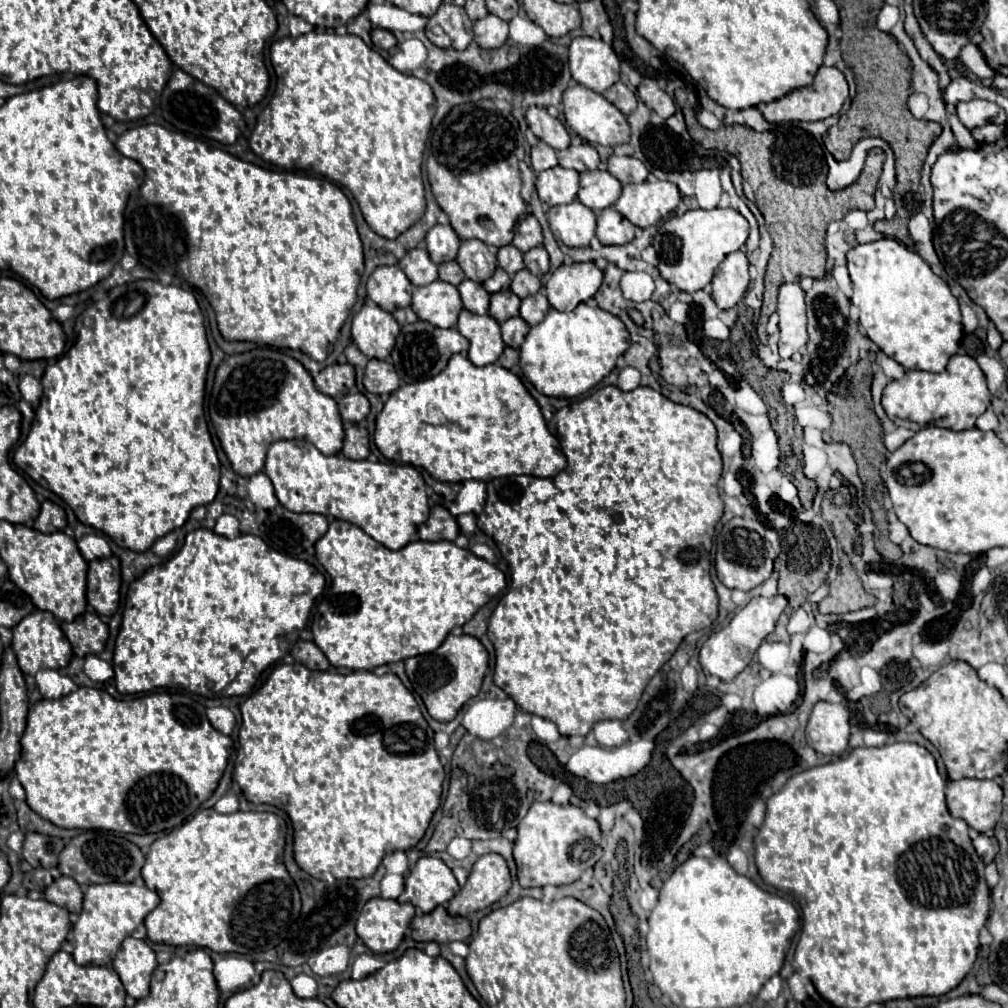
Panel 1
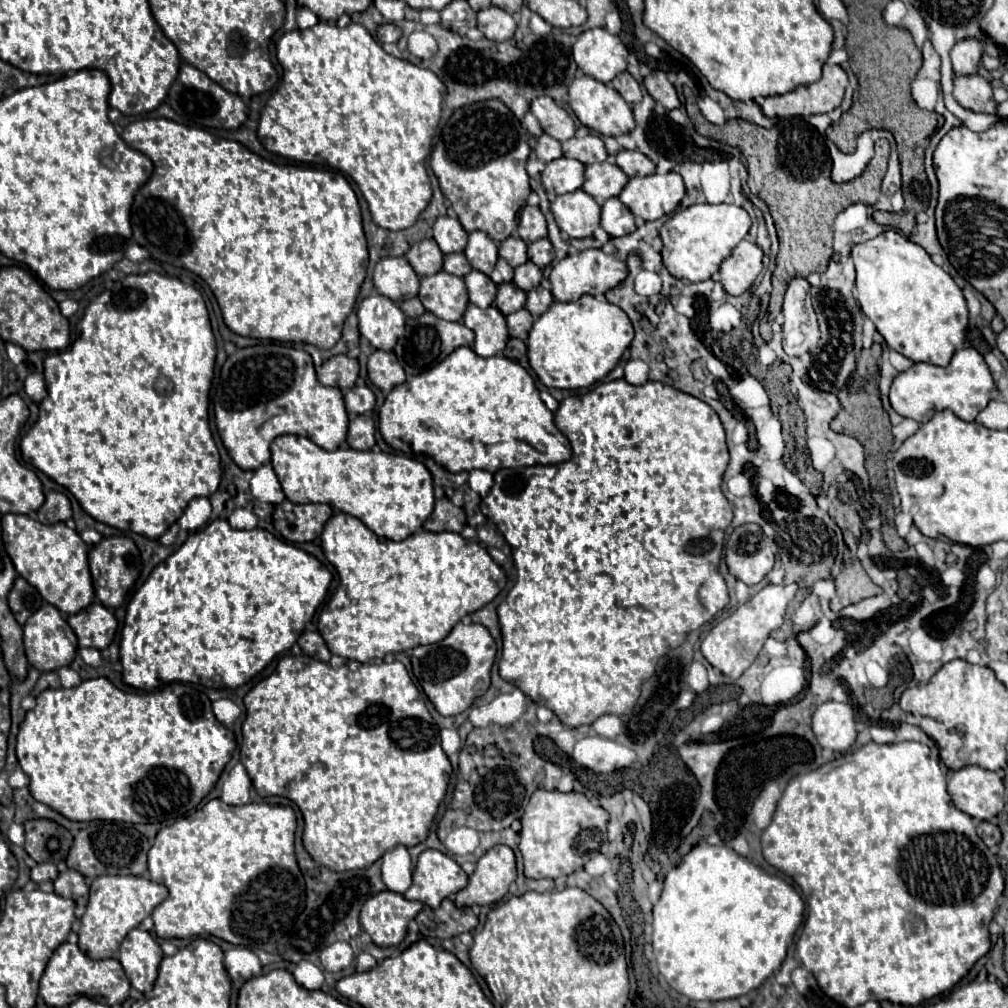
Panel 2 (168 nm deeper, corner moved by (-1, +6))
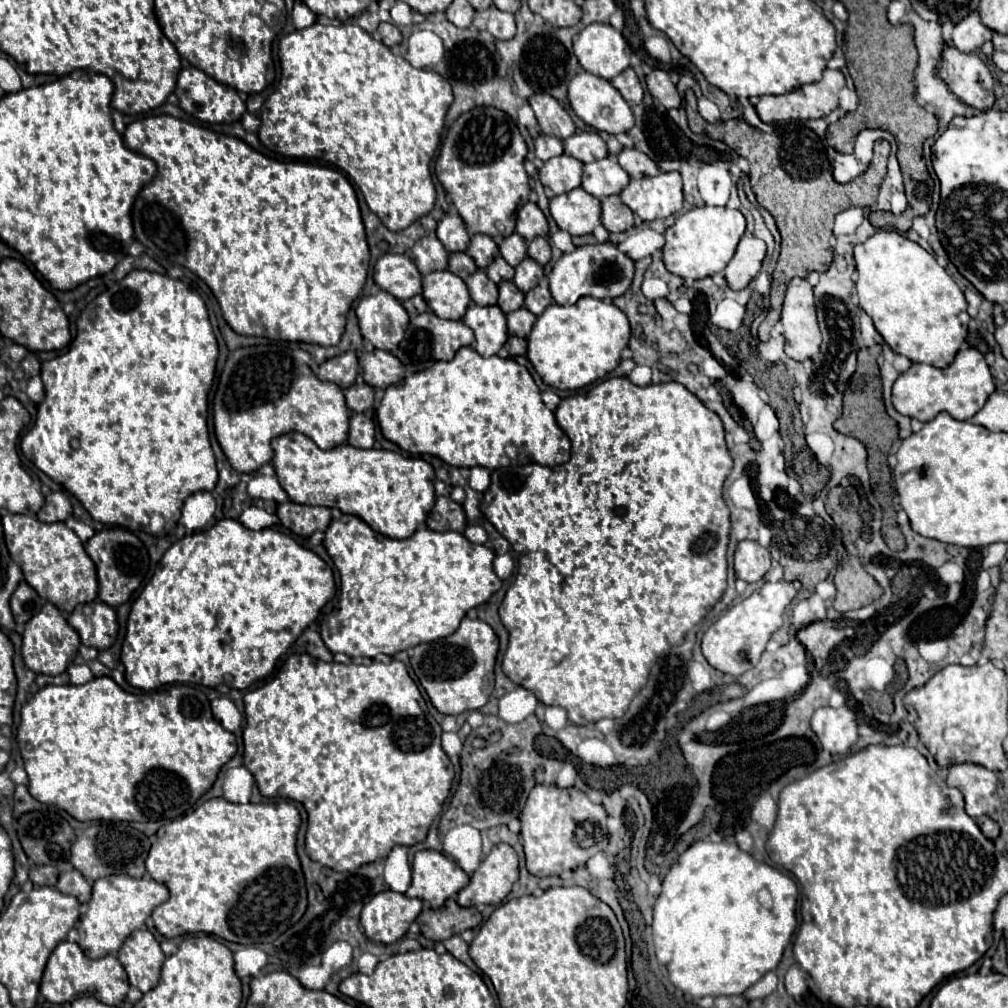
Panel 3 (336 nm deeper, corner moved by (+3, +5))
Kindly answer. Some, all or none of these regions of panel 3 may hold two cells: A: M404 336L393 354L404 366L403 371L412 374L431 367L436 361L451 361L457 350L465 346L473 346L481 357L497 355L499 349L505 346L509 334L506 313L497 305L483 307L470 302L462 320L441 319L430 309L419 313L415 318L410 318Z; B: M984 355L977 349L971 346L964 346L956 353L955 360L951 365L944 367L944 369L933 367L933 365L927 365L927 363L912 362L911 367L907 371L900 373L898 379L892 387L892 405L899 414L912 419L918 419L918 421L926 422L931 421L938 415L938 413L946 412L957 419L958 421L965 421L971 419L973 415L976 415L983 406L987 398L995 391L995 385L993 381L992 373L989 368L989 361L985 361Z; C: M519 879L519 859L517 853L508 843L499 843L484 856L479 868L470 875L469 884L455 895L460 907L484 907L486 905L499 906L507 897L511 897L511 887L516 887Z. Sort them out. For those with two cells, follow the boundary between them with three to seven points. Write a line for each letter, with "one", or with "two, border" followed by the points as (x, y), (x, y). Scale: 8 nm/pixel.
A: two, border (462, 319), (472, 331), (474, 336), (473, 345)
B: one
C: one

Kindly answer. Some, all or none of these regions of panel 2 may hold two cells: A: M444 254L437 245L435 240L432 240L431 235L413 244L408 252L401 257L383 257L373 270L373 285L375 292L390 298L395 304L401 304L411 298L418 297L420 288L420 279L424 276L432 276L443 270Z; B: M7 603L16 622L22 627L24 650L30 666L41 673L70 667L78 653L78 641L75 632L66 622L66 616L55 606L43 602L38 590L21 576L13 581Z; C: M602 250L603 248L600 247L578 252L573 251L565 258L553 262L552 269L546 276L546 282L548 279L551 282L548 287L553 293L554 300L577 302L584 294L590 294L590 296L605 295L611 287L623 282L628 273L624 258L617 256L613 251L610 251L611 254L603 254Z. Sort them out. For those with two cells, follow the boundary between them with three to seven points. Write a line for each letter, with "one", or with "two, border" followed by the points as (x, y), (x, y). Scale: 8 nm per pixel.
A: two, border (404, 256), (413, 271), (420, 278)
B: two, border (43, 602), (32, 614), (22, 626)
C: one

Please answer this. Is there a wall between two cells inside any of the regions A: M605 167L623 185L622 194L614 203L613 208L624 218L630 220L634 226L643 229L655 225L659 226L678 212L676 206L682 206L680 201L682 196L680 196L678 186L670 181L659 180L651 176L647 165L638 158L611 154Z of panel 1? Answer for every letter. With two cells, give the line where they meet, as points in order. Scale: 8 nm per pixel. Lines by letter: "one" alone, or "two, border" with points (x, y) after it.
A: two, border (650, 177), (638, 183), (623, 185)

